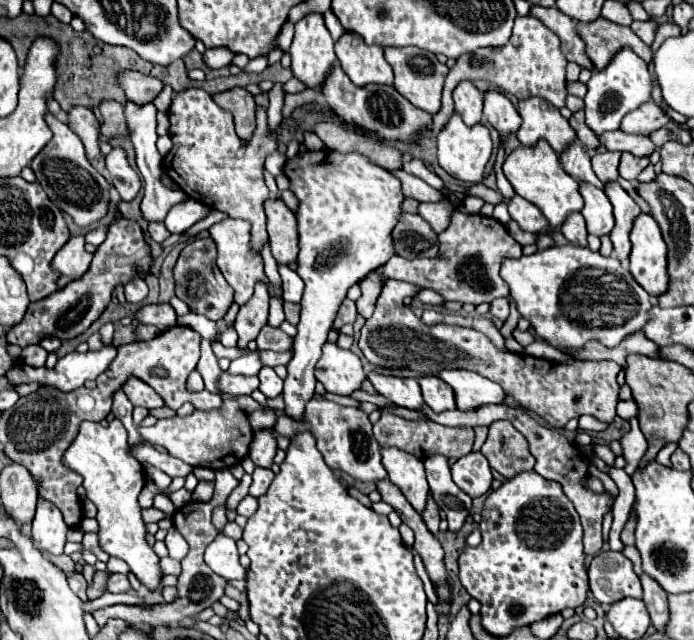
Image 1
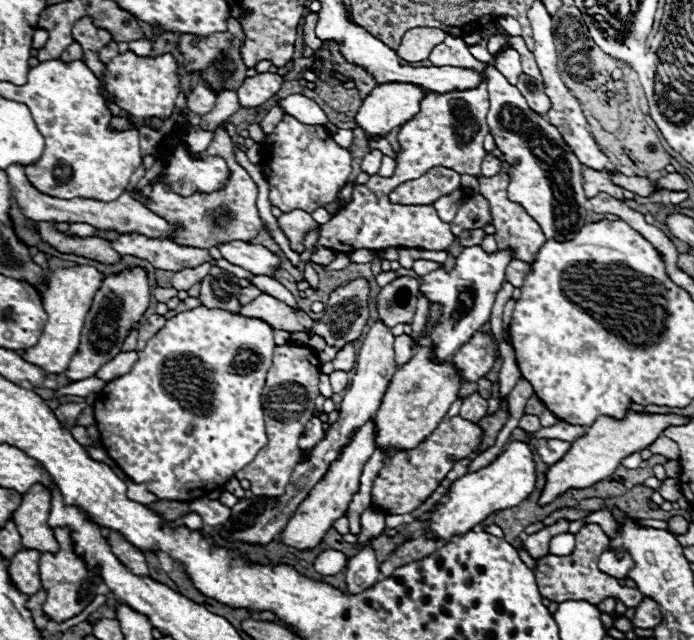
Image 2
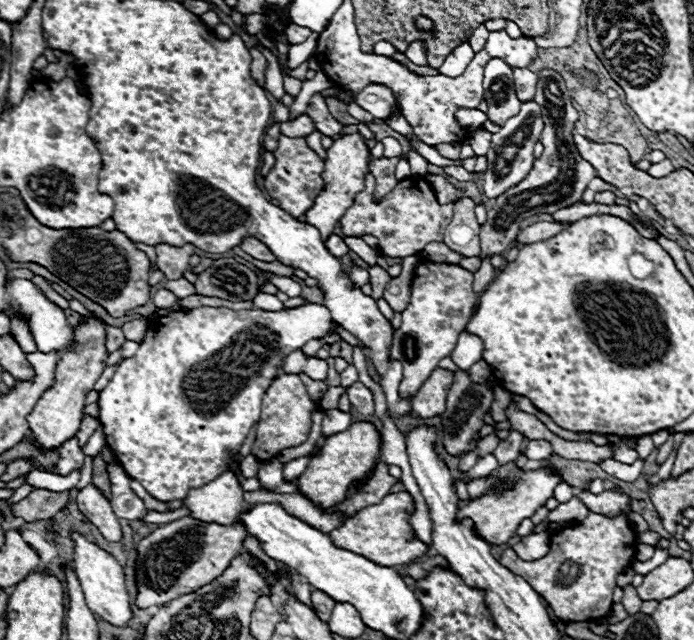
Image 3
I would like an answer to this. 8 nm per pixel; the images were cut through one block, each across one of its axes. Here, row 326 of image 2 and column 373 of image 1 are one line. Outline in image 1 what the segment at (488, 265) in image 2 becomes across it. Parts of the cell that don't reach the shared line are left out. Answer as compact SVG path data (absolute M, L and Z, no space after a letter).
M312 398L306 404L304 422L294 422L294 420L286 418L284 414L278 416L278 422L276 422L276 430L288 438L296 430L306 430L306 428L312 430L312 434L316 436L318 450L322 452L324 462L332 470L346 472L362 482L376 482L380 478L386 478L386 470L380 462L380 446L372 434L372 424L370 424L368 414L364 410L354 408L354 406L340 406L330 400Z

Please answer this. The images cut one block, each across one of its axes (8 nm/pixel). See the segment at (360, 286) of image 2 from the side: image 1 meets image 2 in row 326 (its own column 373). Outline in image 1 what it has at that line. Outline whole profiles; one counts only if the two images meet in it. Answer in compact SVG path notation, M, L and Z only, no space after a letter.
M388 280L380 292L374 314L366 320L360 334L360 350L374 366L382 368L406 368L420 374L438 374L442 370L474 370L480 376L504 386L522 408L542 416L552 428L564 428L568 420L582 414L590 414L602 422L616 418L618 382L616 376L622 370L616 362L550 362L526 354L514 354L496 348L488 336L478 330L448 324L424 324L418 316L402 304L404 296L414 296L420 286L398 280Z

